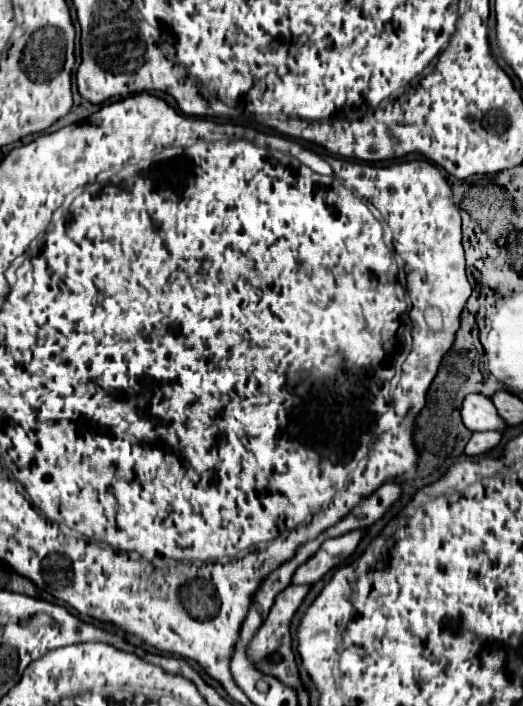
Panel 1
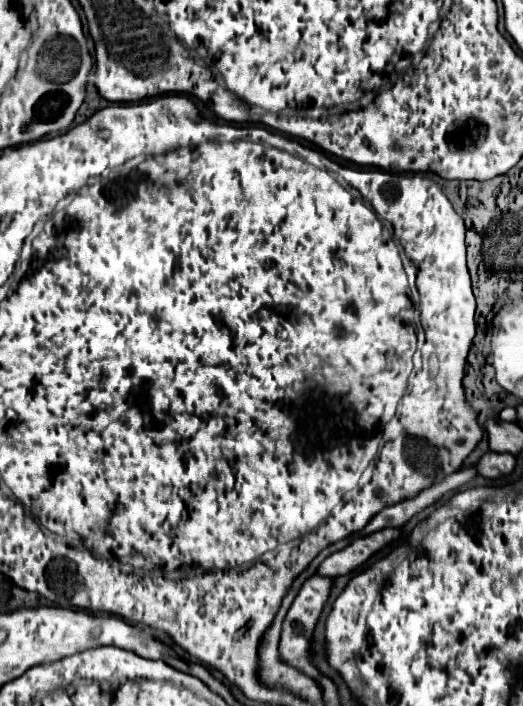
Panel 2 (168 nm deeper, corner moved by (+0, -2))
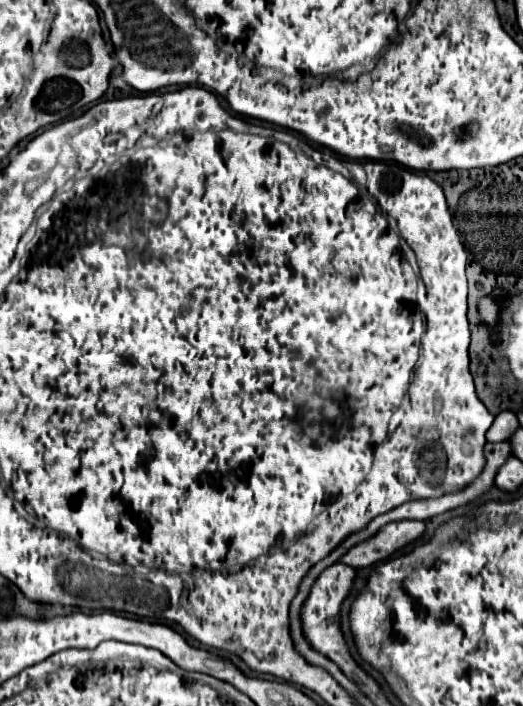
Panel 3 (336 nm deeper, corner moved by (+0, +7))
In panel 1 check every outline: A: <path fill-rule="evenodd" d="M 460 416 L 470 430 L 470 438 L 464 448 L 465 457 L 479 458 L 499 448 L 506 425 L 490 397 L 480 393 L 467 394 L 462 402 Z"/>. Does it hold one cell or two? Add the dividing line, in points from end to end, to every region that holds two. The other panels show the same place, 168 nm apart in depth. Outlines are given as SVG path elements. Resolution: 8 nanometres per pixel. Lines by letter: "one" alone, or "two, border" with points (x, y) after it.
A: two, border (470, 433), (474, 430), (483, 431), (486, 429), (495, 429), (501, 433)

